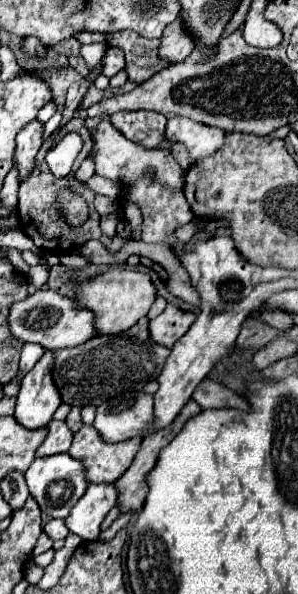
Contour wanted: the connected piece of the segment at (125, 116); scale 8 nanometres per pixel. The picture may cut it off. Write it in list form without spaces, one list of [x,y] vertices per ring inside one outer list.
[[[119,111],[113,113],[113,127],[121,129],[121,133],[139,143],[145,149],[165,147],[171,149],[175,143],[165,139],[165,123],[167,117],[157,111]]]

